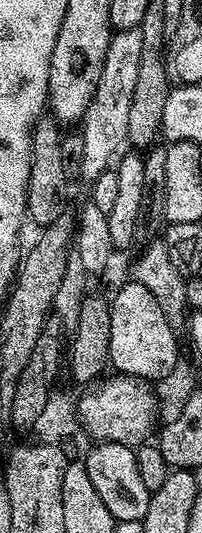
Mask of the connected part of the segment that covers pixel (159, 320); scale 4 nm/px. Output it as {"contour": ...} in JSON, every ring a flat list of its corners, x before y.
{"contour":[[129,279,128,284,124,284,116,292,116,297,111,297,110,303,110,354,108,359,111,367,117,373,125,376,137,376,149,382,157,382,163,376,168,376,176,368,176,359,180,356,180,348,176,345,177,329,170,326,170,322,166,322,166,314,162,314,162,310,158,306,158,298,154,298,154,294,150,294,150,290,146,290,146,286,142,286,134,279]]}

